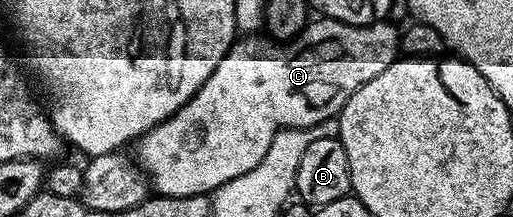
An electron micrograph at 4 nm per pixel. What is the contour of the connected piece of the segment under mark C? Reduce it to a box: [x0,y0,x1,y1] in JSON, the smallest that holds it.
[135,16,400,197]

